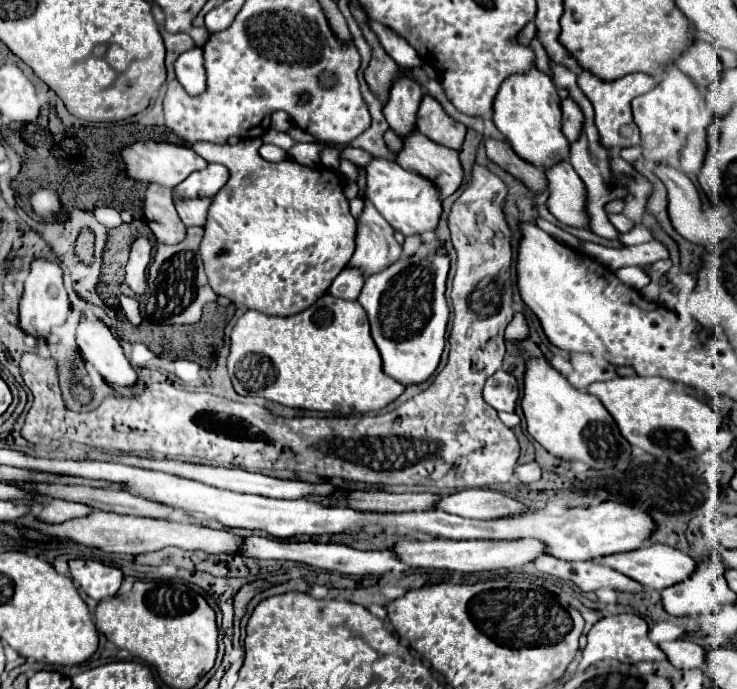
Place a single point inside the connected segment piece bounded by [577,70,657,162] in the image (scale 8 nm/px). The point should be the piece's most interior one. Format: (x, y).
(611, 99)

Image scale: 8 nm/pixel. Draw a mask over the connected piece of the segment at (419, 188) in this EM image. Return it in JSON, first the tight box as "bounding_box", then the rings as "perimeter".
{"bounding_box":[365,158,441,236],"perimeter":[[[375,158],[365,166],[367,172],[367,200],[375,204],[375,208],[383,214],[383,218],[403,236],[421,236],[425,232],[435,232],[441,216],[441,200],[435,194],[435,186],[427,182],[427,178],[401,168],[393,160]]]}

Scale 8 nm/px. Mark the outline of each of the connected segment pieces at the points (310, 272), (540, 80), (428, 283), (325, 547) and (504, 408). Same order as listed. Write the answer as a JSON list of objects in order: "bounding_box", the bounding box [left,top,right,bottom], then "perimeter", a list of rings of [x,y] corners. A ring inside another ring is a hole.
[{"bounding_box":[193,138,357,316],"perimeter":[[[261,138],[239,140],[235,146],[213,142],[193,144],[193,150],[207,162],[219,162],[231,172],[229,182],[213,198],[199,252],[203,256],[209,284],[219,296],[269,316],[293,316],[307,310],[319,296],[323,296],[335,274],[349,264],[355,252],[357,220],[349,212],[343,182],[335,170],[323,166],[307,168],[291,158],[283,162],[267,162],[259,156],[261,144]]]},{"bounding_box":[493,70,571,170],"perimeter":[[[529,70],[527,74],[517,74],[507,78],[499,88],[493,106],[495,126],[511,144],[515,154],[525,162],[547,170],[569,158],[571,144],[561,130],[561,98],[555,84],[541,70]]]},{"bounding_box":[357,254,449,386],"perimeter":[[[443,254],[401,258],[387,270],[367,278],[357,298],[369,316],[371,336],[381,352],[383,372],[403,386],[429,380],[439,366],[449,322],[445,298],[447,274],[449,258]]]},{"bounding_box":[239,536,407,574],"perimeter":[[[247,536],[241,538],[239,552],[243,556],[251,558],[275,558],[275,560],[295,560],[305,562],[311,566],[317,566],[321,570],[337,570],[341,574],[383,574],[383,572],[403,572],[407,566],[399,562],[389,550],[383,552],[361,552],[343,544],[319,544],[319,542],[289,542],[289,540],[275,540],[275,538],[263,538],[263,536]],[[263,552],[263,554],[259,554]]]},{"bounding_box":[483,370,519,412],"perimeter":[[[505,370],[495,372],[485,384],[483,398],[497,412],[513,412],[517,398],[519,398],[519,384],[517,384],[515,376],[511,376]]]}]

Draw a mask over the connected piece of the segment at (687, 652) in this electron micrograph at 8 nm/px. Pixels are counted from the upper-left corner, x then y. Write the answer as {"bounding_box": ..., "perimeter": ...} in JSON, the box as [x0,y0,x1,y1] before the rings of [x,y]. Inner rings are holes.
{"bounding_box":[659,640,705,668],"perimeter":[[[689,640],[661,642],[659,648],[675,668],[701,668],[705,664],[705,650]]]}

